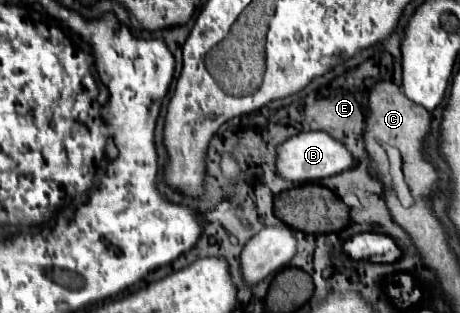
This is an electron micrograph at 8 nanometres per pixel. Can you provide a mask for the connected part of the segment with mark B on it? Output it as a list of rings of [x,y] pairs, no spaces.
[[[302,132],[298,136],[292,136],[290,140],[286,140],[286,144],[282,144],[282,148],[278,148],[276,170],[278,176],[284,180],[302,182],[302,180],[318,180],[318,178],[340,174],[346,168],[350,168],[352,162],[354,160],[346,150],[346,146],[334,140],[332,136],[328,136],[326,132]]]

